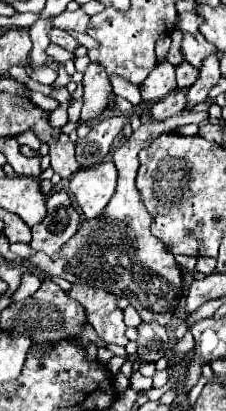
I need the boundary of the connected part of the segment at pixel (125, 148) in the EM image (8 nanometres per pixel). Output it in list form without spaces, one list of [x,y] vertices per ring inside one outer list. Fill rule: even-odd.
[[[149,109],[139,111],[141,127],[133,131],[133,135],[113,151],[113,163],[119,171],[117,191],[113,193],[107,209],[99,221],[83,221],[79,231],[61,247],[59,253],[51,255],[49,261],[43,261],[43,253],[35,253],[29,261],[39,269],[49,273],[51,277],[61,277],[65,281],[77,285],[91,285],[97,289],[107,289],[117,297],[137,299],[139,301],[139,315],[143,321],[157,321],[167,325],[171,315],[183,297],[183,269],[177,265],[175,257],[165,251],[163,241],[151,235],[151,215],[147,213],[145,205],[141,203],[139,191],[135,187],[135,175],[139,169],[137,153],[151,145],[161,133],[173,131],[181,125],[200,124],[207,120],[209,114],[202,112],[182,112],[173,115],[165,121],[155,121]]]

